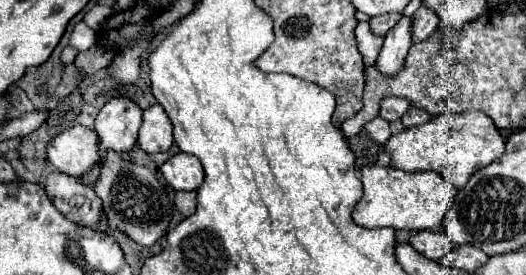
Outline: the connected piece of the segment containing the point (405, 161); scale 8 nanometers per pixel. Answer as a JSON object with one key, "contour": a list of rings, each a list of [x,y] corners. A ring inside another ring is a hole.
{"contour":[[[464,112],[442,114],[426,124],[406,128],[404,132],[390,136],[380,148],[390,156],[390,168],[400,168],[406,172],[434,170],[460,190],[476,170],[488,166],[504,154],[504,138],[496,130],[492,118],[484,112]]]}

